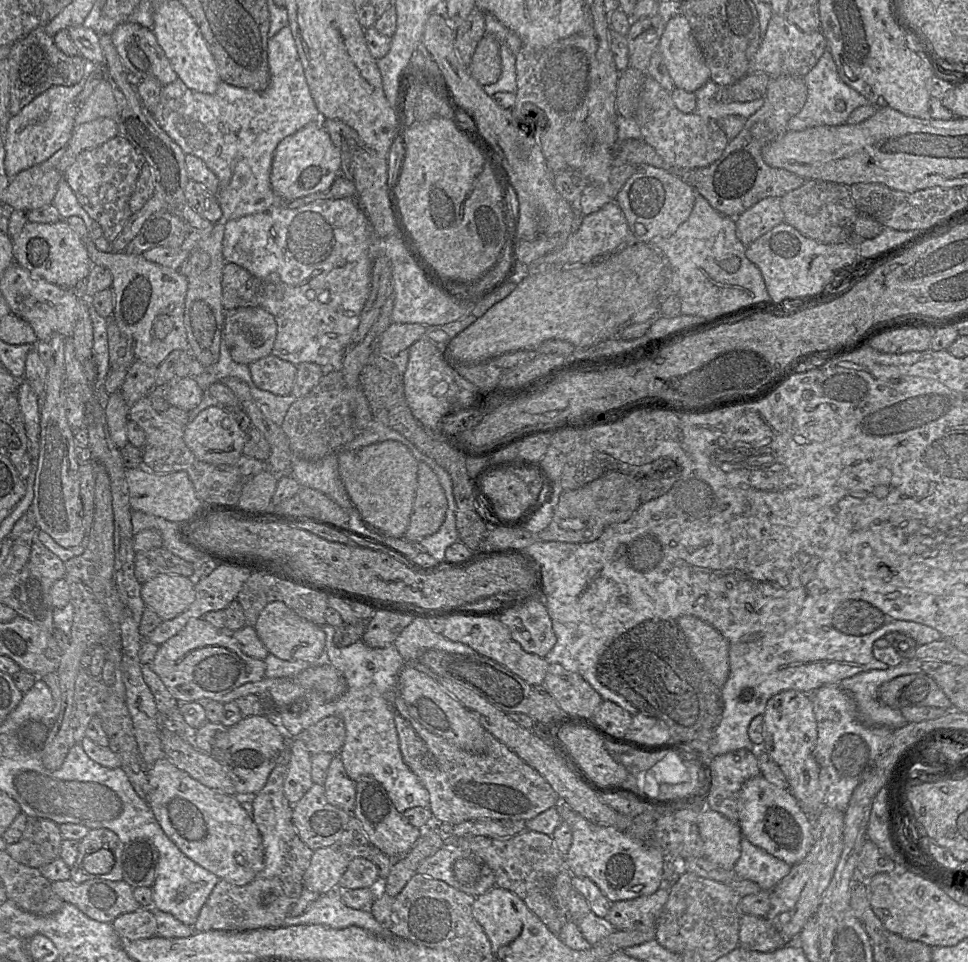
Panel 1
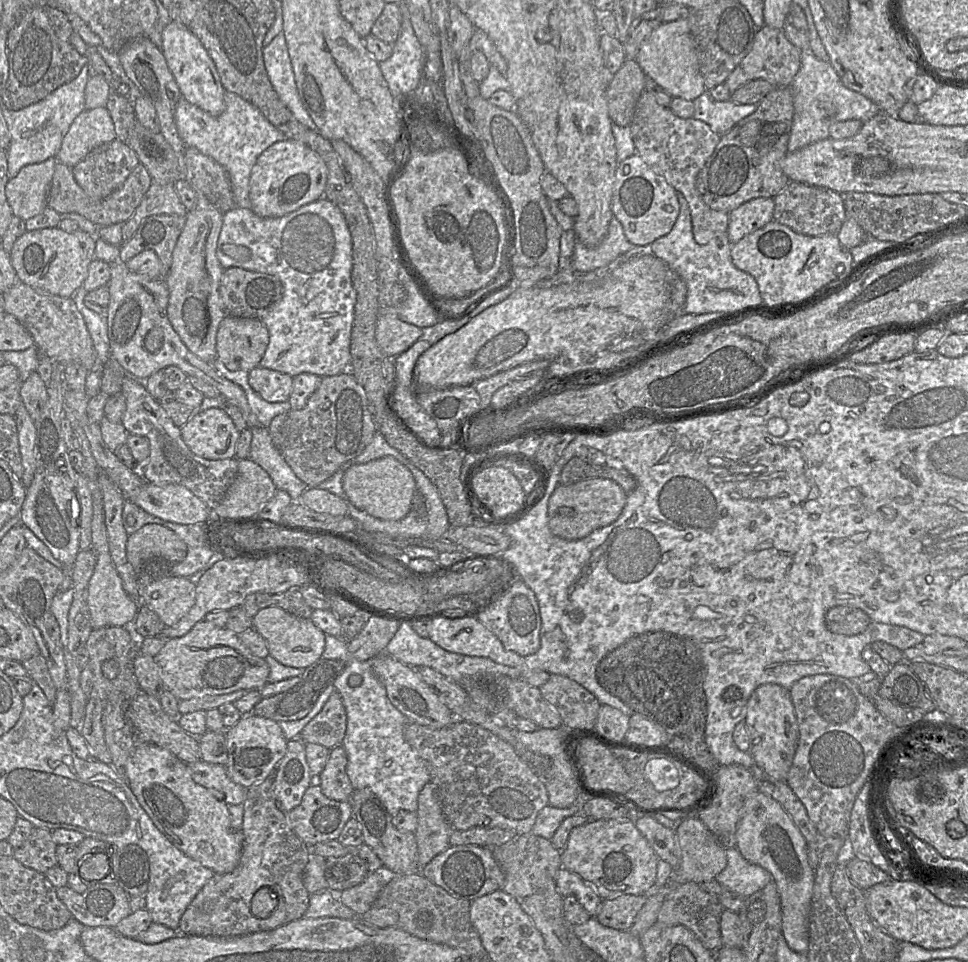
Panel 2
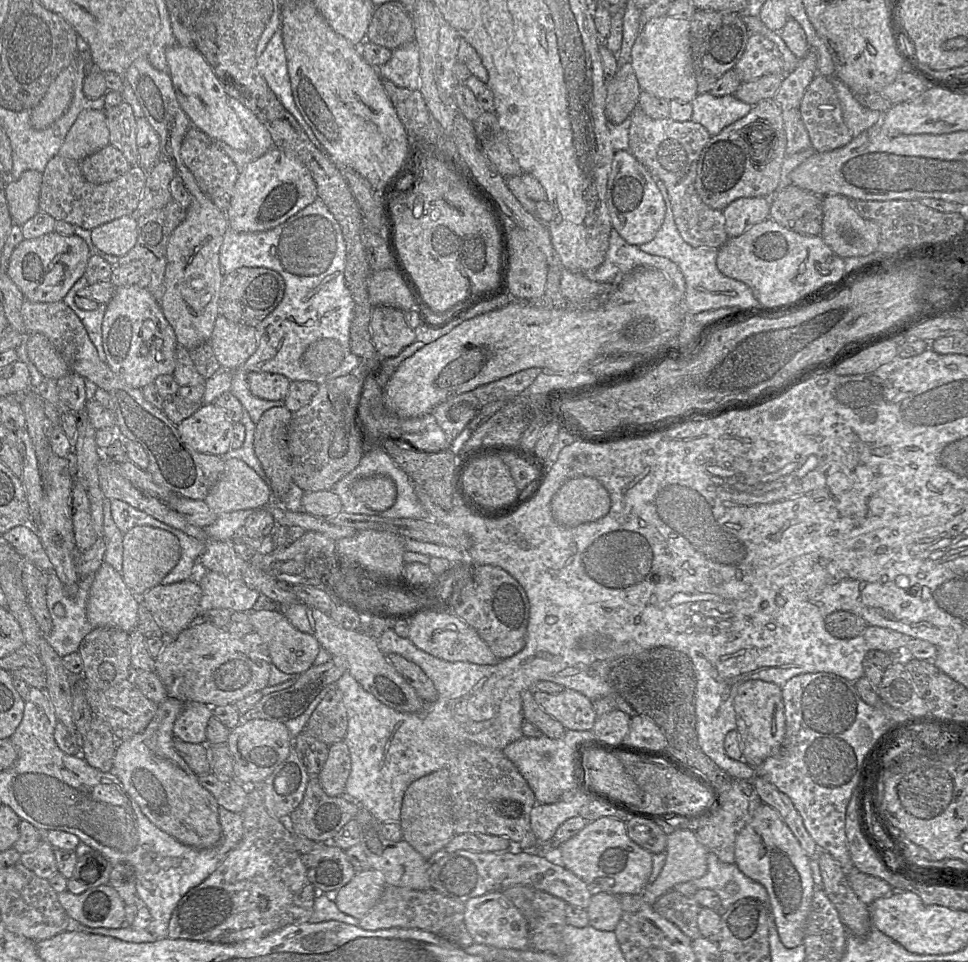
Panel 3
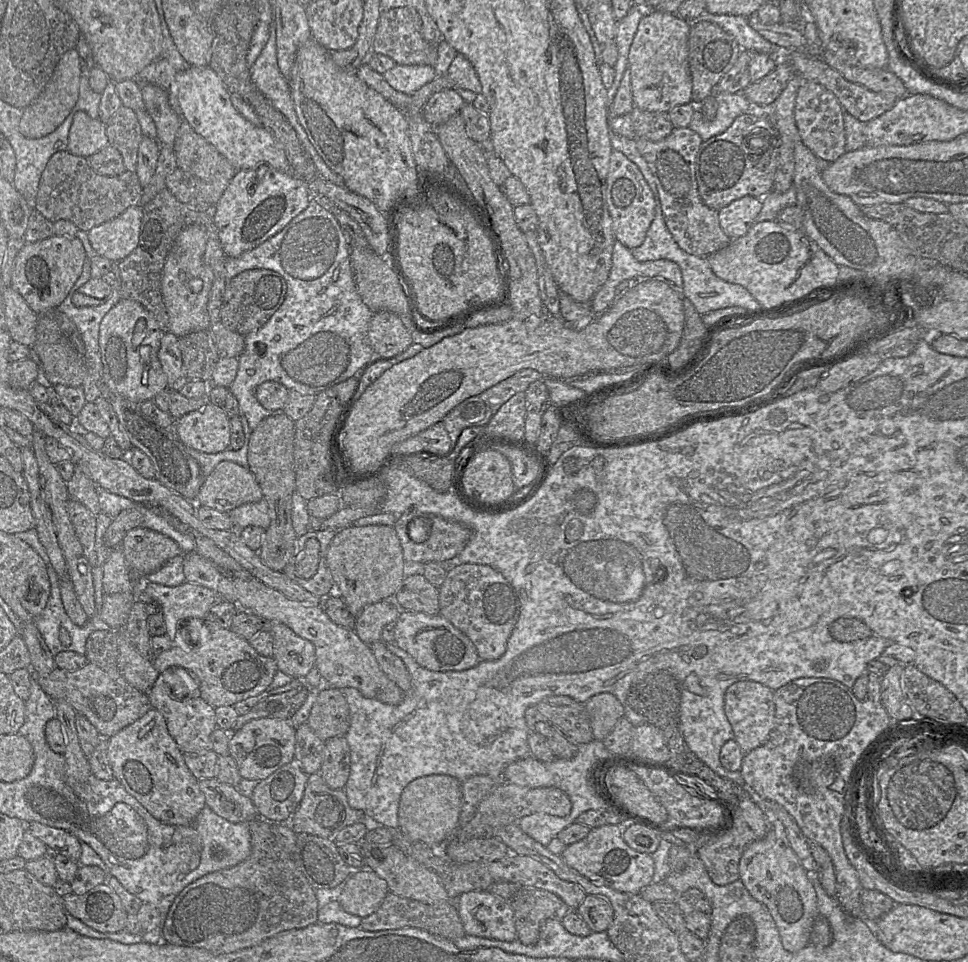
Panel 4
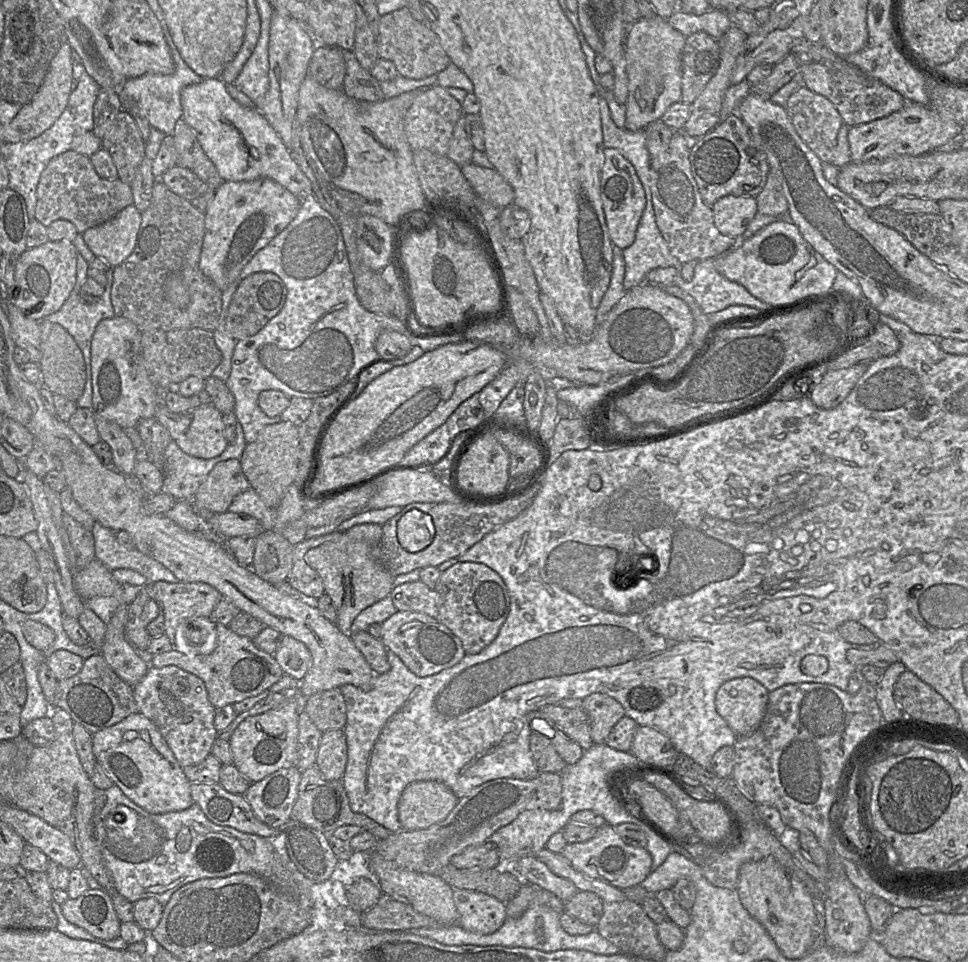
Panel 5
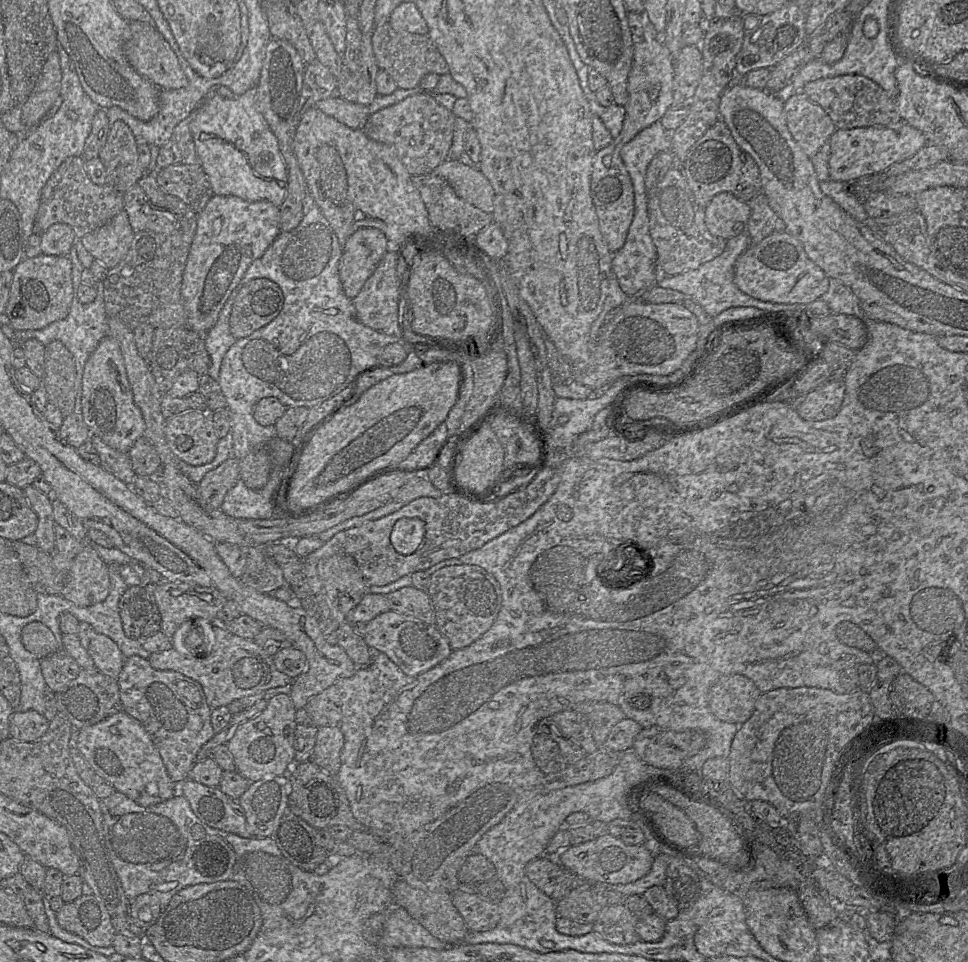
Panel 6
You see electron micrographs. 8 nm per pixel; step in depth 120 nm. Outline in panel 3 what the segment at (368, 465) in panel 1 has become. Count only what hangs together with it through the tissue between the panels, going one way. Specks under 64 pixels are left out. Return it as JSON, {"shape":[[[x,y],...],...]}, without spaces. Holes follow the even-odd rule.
{"shape":[[[373,476],[355,481],[352,485],[352,493],[357,500],[369,508],[384,511],[395,503],[397,490],[390,478]]]}

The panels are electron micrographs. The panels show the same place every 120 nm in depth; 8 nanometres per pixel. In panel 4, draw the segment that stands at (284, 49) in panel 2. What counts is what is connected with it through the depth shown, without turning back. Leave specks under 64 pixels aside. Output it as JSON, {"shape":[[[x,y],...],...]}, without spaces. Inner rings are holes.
{"shape":[[[273,9],[273,19],[271,20],[269,27],[269,39],[266,45],[264,46],[263,50],[261,51],[259,57],[257,58],[253,66],[250,68],[250,77],[252,82],[258,88],[258,90],[271,101],[272,105],[287,118],[289,123],[295,129],[303,148],[312,159],[317,169],[319,177],[322,177],[325,180],[328,180],[337,186],[344,186],[343,178],[334,171],[332,171],[324,163],[321,157],[317,154],[316,150],[310,143],[304,128],[301,126],[297,118],[294,103],[291,96],[289,80],[283,76],[277,63],[276,22],[274,21],[274,9]]]}

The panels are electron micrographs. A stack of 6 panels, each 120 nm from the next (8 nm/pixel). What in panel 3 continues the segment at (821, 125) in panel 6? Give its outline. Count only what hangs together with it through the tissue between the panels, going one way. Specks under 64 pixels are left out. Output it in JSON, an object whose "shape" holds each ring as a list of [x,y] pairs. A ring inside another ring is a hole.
{"shape":[[[817,75],[811,81],[804,93],[800,113],[816,152],[829,152],[843,147],[854,138],[844,122],[840,101],[829,77]]]}

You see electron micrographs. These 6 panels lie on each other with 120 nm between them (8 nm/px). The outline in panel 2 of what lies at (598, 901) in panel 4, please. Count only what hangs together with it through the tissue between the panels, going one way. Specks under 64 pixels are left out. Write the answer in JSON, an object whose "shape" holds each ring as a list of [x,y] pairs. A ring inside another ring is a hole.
{"shape":[[[622,895],[602,900],[595,918],[605,927],[628,931],[646,899],[647,895]]]}

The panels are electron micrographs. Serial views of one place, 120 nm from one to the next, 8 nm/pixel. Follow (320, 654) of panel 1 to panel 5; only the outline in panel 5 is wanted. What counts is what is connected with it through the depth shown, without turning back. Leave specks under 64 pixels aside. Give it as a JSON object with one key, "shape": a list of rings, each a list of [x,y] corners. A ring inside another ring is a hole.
{"shape":[[[282,636],[274,658],[285,675],[300,681],[306,675],[311,665],[311,654],[300,641]]]}

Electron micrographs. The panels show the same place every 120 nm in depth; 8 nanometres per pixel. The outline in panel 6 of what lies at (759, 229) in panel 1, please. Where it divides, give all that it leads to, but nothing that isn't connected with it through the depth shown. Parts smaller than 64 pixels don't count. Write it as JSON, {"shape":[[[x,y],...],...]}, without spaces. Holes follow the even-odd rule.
{"shape":[[[728,192],[715,195],[704,211],[708,231],[725,240],[741,234],[751,215],[749,204]]]}

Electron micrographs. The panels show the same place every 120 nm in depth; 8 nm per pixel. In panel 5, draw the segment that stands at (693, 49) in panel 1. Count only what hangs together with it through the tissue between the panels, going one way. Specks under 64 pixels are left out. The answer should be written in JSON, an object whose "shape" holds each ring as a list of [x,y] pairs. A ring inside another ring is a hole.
{"shape":[[[659,16],[640,18],[630,25],[625,39],[628,98],[626,102],[625,129],[638,131],[660,119],[666,110],[681,100],[682,53],[685,37]]]}

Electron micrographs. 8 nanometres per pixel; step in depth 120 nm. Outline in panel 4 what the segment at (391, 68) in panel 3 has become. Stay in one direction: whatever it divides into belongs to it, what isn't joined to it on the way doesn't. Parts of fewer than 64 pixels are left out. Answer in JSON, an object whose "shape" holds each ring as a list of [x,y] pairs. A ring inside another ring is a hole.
{"shape":[[[399,65],[383,74],[385,80],[397,91],[412,94],[432,82],[437,74],[431,65]]]}

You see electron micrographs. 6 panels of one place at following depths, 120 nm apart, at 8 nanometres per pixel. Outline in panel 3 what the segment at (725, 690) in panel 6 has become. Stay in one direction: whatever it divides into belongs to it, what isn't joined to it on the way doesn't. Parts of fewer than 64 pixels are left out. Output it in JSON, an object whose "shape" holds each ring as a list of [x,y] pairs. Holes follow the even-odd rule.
{"shape":[[[760,679],[747,680],[737,688],[734,701],[736,730],[743,760],[756,768],[775,754],[785,735],[785,714],[781,687]]]}

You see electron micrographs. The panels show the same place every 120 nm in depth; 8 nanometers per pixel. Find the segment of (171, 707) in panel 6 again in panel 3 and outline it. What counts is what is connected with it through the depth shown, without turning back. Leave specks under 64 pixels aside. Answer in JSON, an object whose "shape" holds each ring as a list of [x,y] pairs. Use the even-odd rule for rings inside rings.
{"shape":[[[186,701],[184,704],[173,726],[175,738],[189,743],[207,744],[206,728],[213,715],[212,707],[195,701]]]}

